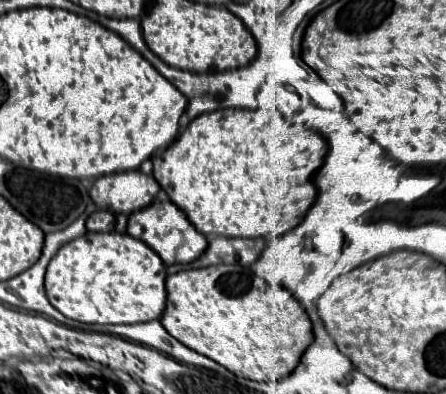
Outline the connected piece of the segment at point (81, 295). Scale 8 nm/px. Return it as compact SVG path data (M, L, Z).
M91 233L65 243L47 265L49 303L81 323L143 323L159 319L165 309L165 265L143 241L125 233Z

